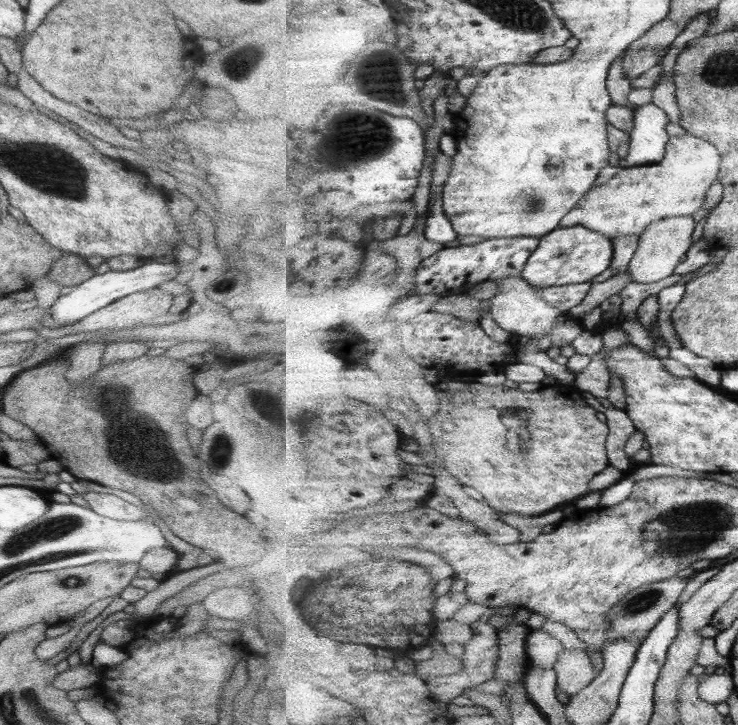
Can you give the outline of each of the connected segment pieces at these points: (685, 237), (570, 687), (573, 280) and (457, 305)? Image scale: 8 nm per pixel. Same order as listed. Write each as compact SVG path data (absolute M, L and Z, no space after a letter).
M668 217L650 225L641 236L640 248L631 262L630 271L635 280L649 283L670 278L690 252L694 244L694 232L696 220L693 217Z
M582 649L564 650L556 662L556 669L560 689L570 694L571 698L587 689L599 675L592 657Z
M586 226L558 227L542 239L540 248L532 255L523 277L535 287L557 287L592 283L595 278L613 268L615 242L606 234Z
M468 294L444 296L434 308L436 312L460 317L462 320L482 324L486 312L493 312L492 300L476 299Z

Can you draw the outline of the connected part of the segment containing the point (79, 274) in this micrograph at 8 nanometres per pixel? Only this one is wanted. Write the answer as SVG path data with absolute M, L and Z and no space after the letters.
M69 253L58 259L47 275L62 286L74 286L86 282L96 274L97 269L91 267L85 257Z

